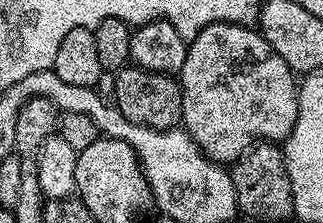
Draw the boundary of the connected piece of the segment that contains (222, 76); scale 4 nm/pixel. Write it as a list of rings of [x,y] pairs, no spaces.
[[[245,24],[205,26],[197,38],[188,43],[185,66],[178,72],[177,79],[183,91],[182,127],[200,150],[217,164],[234,164],[254,144],[286,140],[297,122],[299,84],[296,73],[254,27]]]

